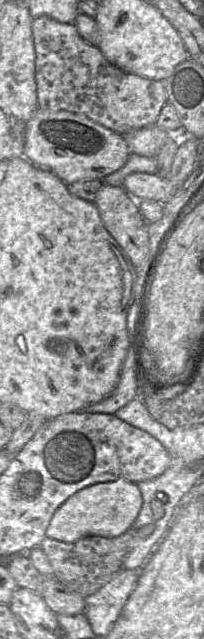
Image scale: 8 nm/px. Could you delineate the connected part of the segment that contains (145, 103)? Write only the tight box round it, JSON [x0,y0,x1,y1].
[32,16,167,135]

